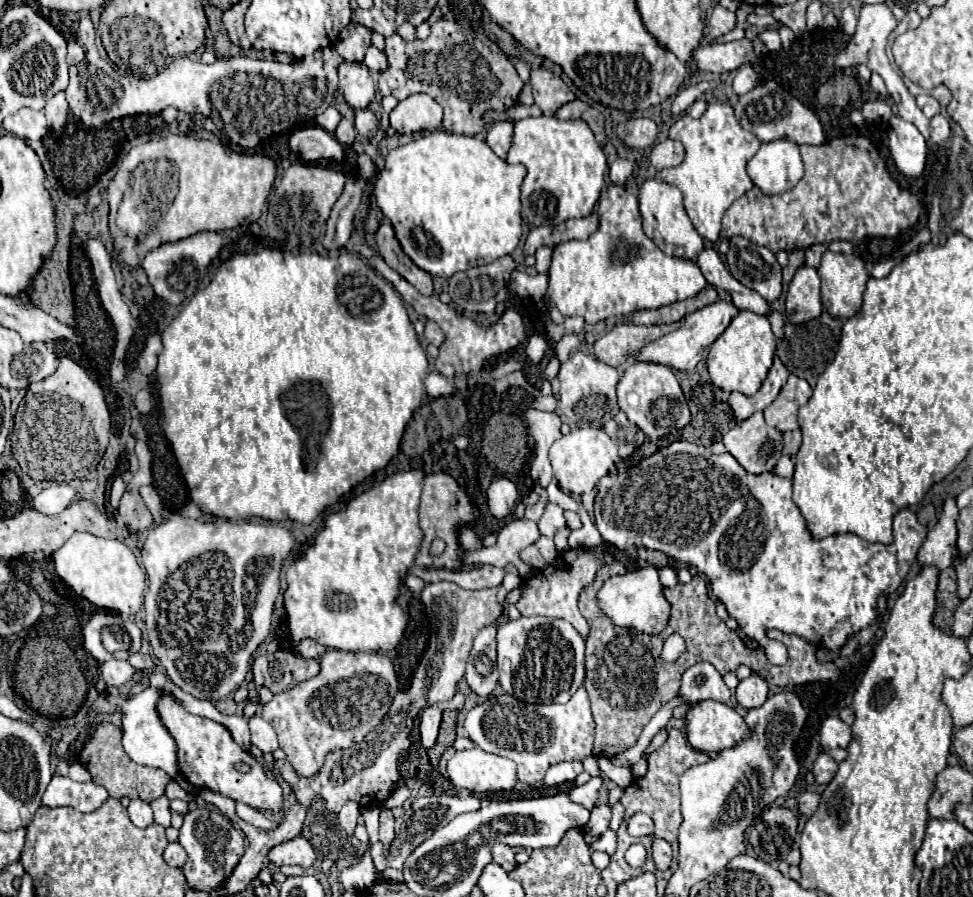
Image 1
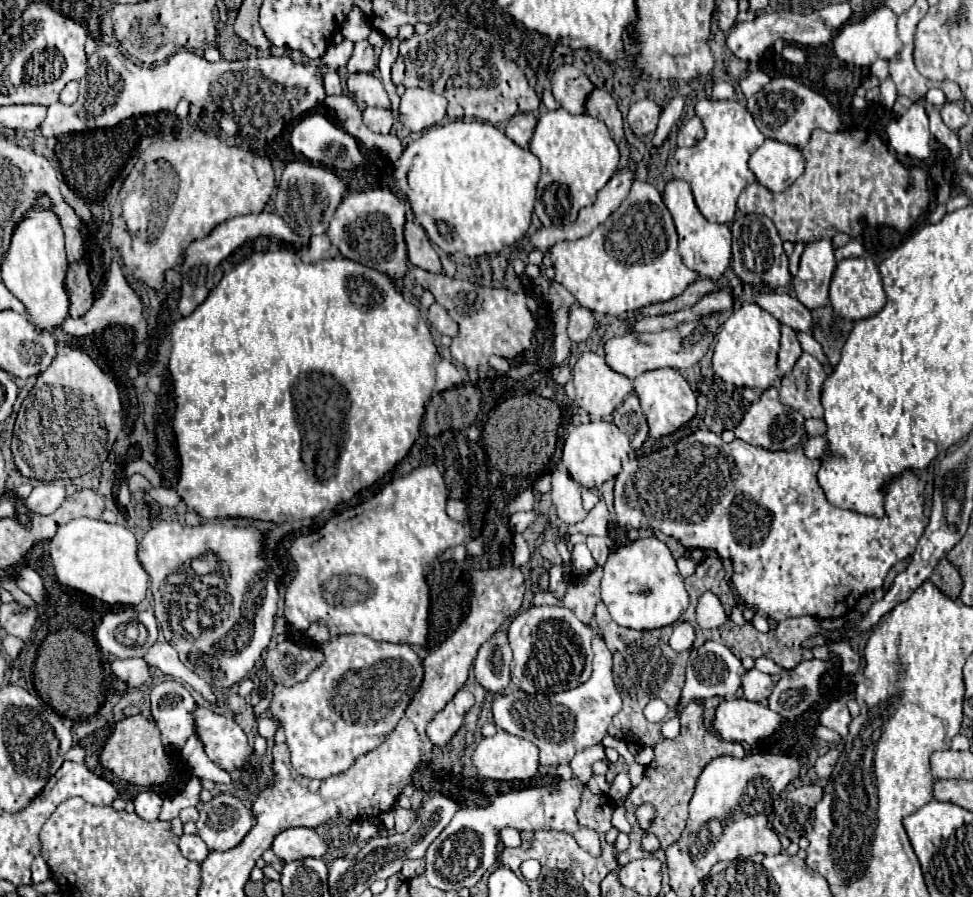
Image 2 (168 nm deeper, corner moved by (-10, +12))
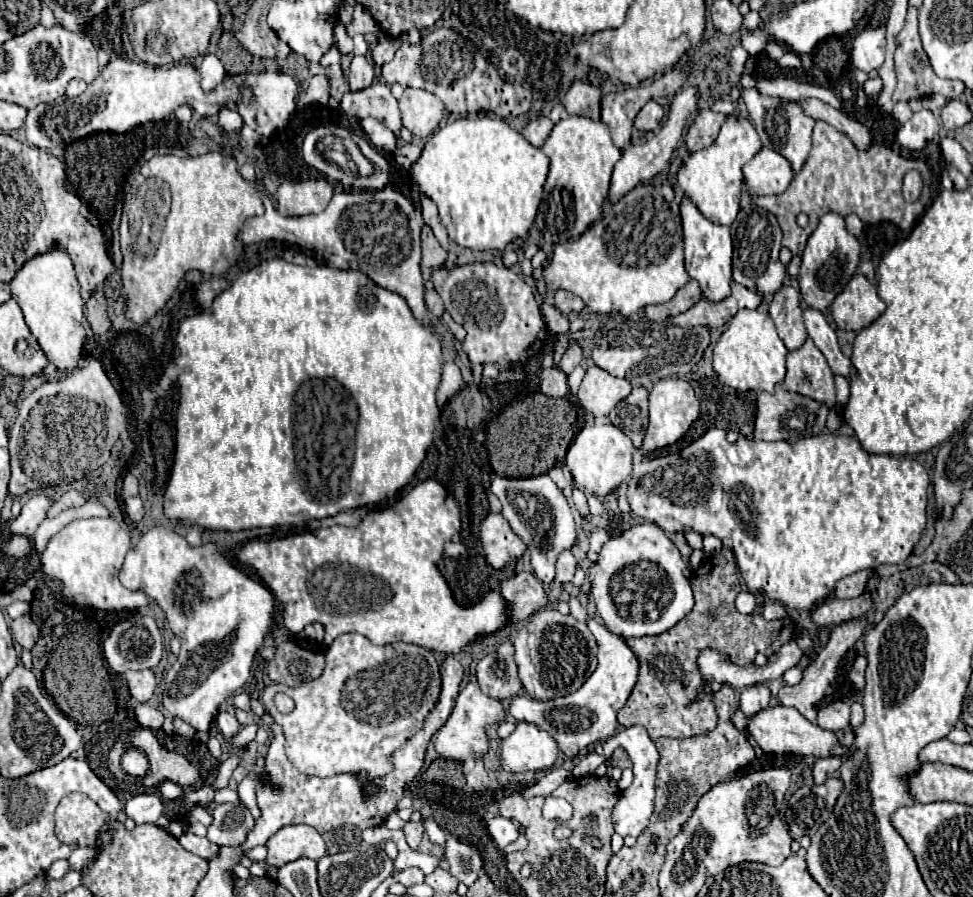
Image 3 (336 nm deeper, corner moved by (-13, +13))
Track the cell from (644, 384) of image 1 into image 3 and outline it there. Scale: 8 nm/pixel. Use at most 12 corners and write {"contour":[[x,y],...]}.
{"contour":[[663,378],[649,392],[641,448],[677,442],[697,420],[689,382]]}

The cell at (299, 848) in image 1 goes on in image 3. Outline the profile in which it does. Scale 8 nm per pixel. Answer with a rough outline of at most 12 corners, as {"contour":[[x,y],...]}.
{"contour":[[285,826],[267,842],[267,864],[321,860],[325,840],[313,826]]}

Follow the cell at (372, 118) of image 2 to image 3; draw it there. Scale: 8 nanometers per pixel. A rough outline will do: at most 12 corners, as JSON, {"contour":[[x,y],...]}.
{"contour":[[363,118],[361,128],[379,150],[393,152],[395,134],[375,118]]}

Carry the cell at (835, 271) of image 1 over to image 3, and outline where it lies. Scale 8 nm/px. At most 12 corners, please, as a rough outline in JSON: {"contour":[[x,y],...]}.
{"contour":[[857,272],[831,304],[841,330],[863,330],[885,312]]}

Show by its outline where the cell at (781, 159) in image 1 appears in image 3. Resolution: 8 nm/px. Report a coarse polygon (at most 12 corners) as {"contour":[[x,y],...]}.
{"contour":[[761,148],[745,166],[749,194],[783,194],[791,162]]}

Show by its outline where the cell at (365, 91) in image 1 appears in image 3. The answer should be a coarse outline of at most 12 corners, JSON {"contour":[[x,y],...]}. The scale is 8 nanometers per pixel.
{"contour":[[373,82],[347,92],[339,104],[345,116],[373,116],[393,132],[401,128],[389,84]]}

